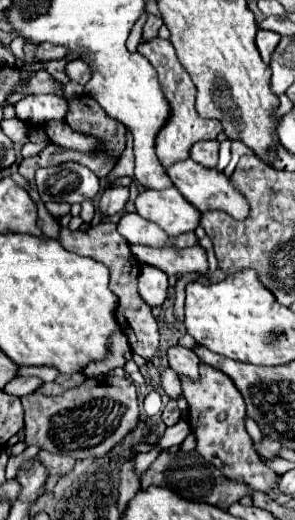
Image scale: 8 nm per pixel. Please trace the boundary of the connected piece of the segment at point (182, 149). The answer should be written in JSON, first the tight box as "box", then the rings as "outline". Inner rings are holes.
{"box":[138,37,222,167],"outline":[[[154,37],[154,39],[148,39],[148,41],[142,41],[138,45],[138,53],[142,53],[152,65],[154,69],[158,71],[158,79],[160,79],[160,87],[162,87],[162,93],[170,105],[170,117],[166,119],[166,123],[162,125],[162,129],[158,131],[156,135],[156,155],[160,159],[160,163],[164,167],[172,165],[174,161],[180,161],[180,159],[188,159],[188,153],[190,153],[190,147],[196,143],[196,141],[202,141],[202,139],[216,139],[218,133],[222,131],[222,123],[218,119],[204,119],[198,115],[196,107],[194,107],[194,85],[192,85],[192,79],[190,75],[186,73],[186,69],[180,65],[180,61],[176,59],[174,55],[174,47],[170,41],[166,39],[160,39],[160,37]]]}

